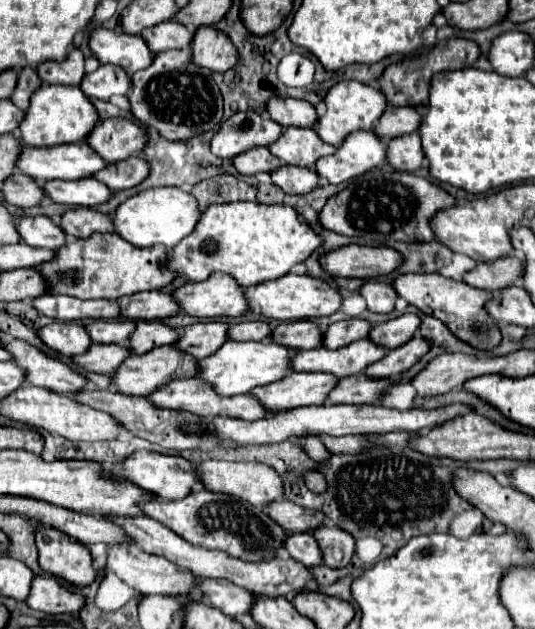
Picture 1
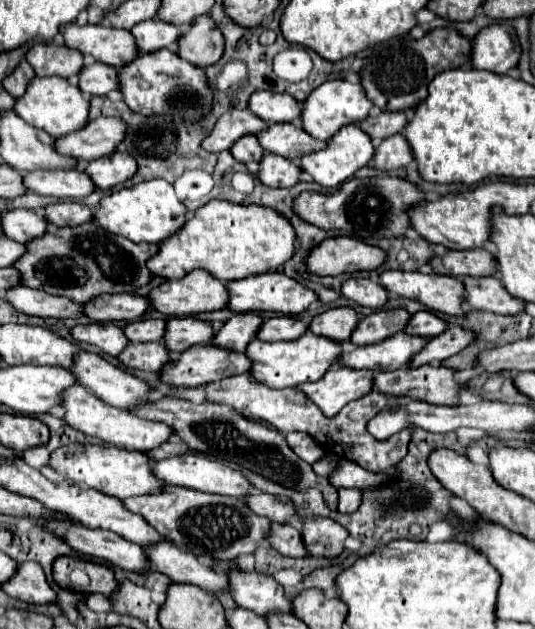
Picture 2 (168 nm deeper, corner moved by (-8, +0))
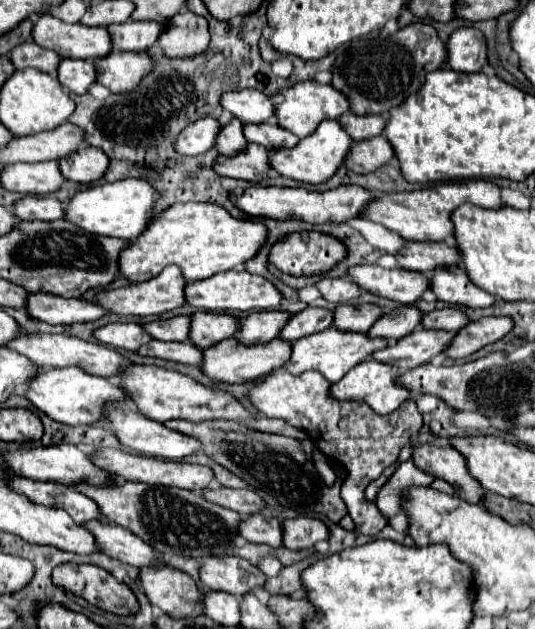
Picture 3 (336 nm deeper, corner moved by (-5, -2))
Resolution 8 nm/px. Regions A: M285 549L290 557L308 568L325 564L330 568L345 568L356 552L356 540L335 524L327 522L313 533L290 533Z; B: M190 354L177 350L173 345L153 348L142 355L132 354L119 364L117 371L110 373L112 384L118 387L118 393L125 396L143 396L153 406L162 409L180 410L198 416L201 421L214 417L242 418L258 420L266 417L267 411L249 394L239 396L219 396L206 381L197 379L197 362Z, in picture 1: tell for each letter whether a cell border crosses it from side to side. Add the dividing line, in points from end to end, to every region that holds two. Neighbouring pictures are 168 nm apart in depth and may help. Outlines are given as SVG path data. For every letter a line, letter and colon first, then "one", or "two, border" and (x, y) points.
A: two, border (313, 533), (312, 535), (320, 548), (323, 562)
B: two, border (196, 377), (173, 379), (145, 396)

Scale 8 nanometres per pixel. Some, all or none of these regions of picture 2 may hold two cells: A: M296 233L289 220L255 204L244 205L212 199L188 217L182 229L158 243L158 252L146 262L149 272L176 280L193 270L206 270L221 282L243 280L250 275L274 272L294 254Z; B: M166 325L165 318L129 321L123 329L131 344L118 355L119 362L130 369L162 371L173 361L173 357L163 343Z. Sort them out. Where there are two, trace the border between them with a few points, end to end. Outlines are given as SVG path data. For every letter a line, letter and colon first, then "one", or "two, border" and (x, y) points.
A: one
B: two, border (130, 342), (146, 342), (162, 342)

